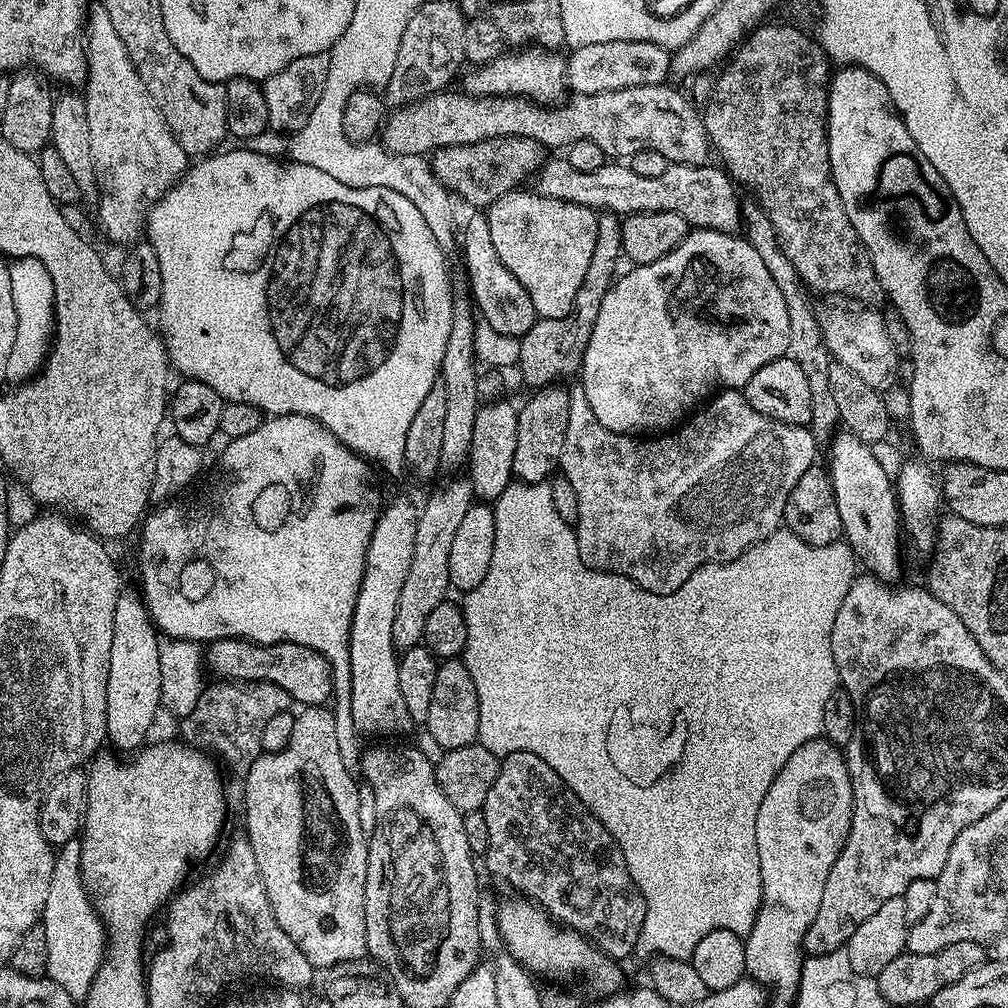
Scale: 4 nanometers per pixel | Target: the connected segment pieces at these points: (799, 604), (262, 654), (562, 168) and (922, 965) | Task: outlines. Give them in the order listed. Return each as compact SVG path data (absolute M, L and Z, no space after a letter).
M550 483L509 484L495 500L492 513L494 554L490 557L486 578L462 596L466 618L466 646L462 659L466 670L470 670L470 678L474 678L474 690L478 690L478 743L501 758L512 752L538 754L538 758L553 768L565 786L587 806L590 814L606 826L622 850L630 878L646 902L639 955L691 961L698 942L713 930L730 930L747 938L760 909L762 894L762 870L756 841L758 806L762 806L770 782L778 778L790 754L806 742L817 739L824 731L822 718L826 702L830 702L840 683L834 654L830 650L830 630L834 630L834 617L838 615L838 606L842 606L842 598L846 598L846 590L850 590L858 575L858 561L852 548L846 542L810 546L793 532L778 530L738 558L724 564L702 565L682 582L682 586L678 586L678 590L670 594L654 594L630 578L613 572L598 572L582 562L576 529L562 522L558 510L554 510Z
M222 638L213 640L206 648L206 668L213 677L223 678L225 681L230 680L261 680L270 682L286 694L300 706L324 706L333 699L332 691L332 668L326 662L326 658L321 652L310 650L306 646L297 644L252 644L248 640L235 640L234 638Z
M566 158L560 160L547 159L537 170L534 177L534 191L539 196L558 198L562 202L574 202L593 210L615 212L618 217L632 216L635 212L673 212L682 214L693 229L709 228L719 232L739 233L742 228L742 199L736 191L737 185L723 167L707 164L673 164L658 178L642 178L642 174L634 174L634 170L624 162L605 162L602 167L593 172L579 172L570 166Z
M954 942L934 954L914 954L905 951L894 962L888 963L874 978L878 990L882 994L885 1005L920 1004L931 1001L931 998L942 986L950 986L950 982L958 982L962 974L970 974L985 962L986 954L978 942Z

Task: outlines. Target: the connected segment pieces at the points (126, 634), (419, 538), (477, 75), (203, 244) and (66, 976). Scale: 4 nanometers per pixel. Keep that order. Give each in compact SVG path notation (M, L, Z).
M121 591L114 608L113 641L110 644L110 670L107 676L107 730L111 740L122 750L137 751L145 740L161 709L160 636L143 597L136 591Z
M466 478L448 480L432 492L432 497L419 509L414 534L414 558L410 558L410 570L406 582L402 582L402 595L398 597L398 610L394 614L394 642L397 649L413 648L421 643L426 630L426 618L449 595L450 546L454 534L462 523L466 510L472 507L472 483Z
M535 46L505 50L498 58L473 67L473 72L465 71L463 91L469 96L526 96L544 106L555 105L565 99L564 92L568 88L568 65L560 54L556 50Z
M236 146L229 152L217 151L197 159L174 187L148 210L146 240L158 254L158 266L162 270L162 294L158 305L159 331L164 347L168 349L171 367L181 372L181 377L206 382L226 402L242 402L257 407L269 417L286 414L302 414L316 420L330 430L352 452L369 462L381 464L390 475L405 471L406 430L418 406L430 394L438 382L442 354L446 354L446 338L450 338L452 321L452 284L448 281L446 253L434 242L426 218L418 206L398 194L398 190L386 190L382 186L355 188L342 186L342 182L330 178L314 166L293 164L290 160L251 152L247 146Z
M79 839L59 845L54 874L50 874L50 891L46 893L42 923L46 930L47 979L62 986L72 1000L83 1001L104 961L106 929L80 877Z

